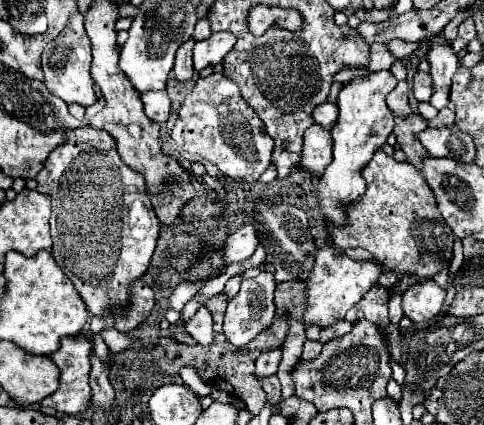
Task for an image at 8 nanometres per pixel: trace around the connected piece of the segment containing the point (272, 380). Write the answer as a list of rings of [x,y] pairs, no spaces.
[[[266,375],[260,379],[262,381],[262,387],[268,395],[268,401],[270,403],[278,403],[282,397],[280,397],[280,383],[278,383],[278,377],[276,375]]]

